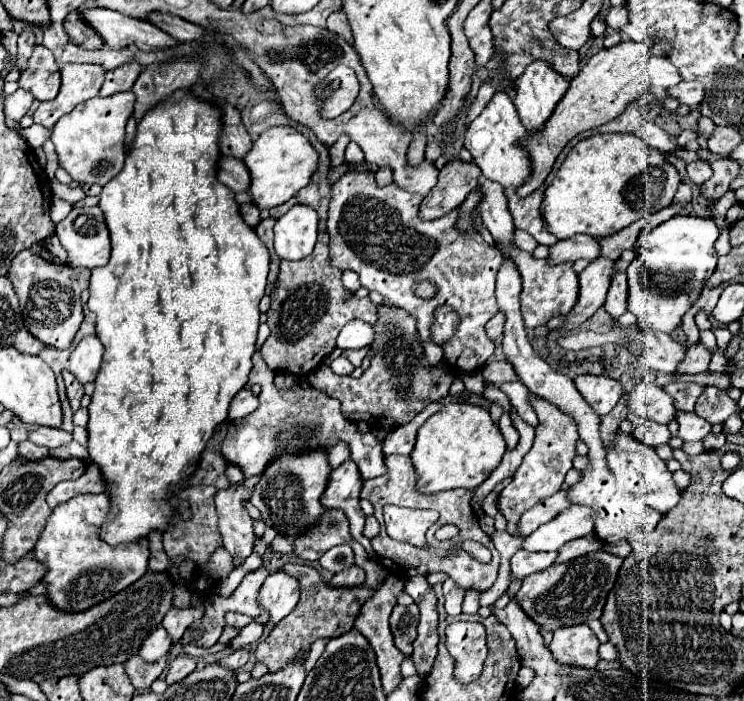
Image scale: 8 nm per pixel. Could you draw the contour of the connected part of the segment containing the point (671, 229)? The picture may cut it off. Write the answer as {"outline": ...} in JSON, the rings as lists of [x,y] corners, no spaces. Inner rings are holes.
{"outline":[[[675,215],[673,219],[639,235],[635,245],[637,257],[627,269],[629,277],[629,311],[637,315],[639,327],[671,333],[687,309],[699,299],[707,279],[717,265],[715,241],[719,229],[709,217]]]}

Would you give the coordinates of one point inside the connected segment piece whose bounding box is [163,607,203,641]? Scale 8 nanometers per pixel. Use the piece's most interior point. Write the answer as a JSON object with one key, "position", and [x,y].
{"position":[177,620]}

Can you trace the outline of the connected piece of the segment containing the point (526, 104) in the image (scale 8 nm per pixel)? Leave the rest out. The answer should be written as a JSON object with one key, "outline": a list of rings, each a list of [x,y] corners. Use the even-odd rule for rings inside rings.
{"outline":[[[539,59],[527,65],[525,73],[517,79],[515,107],[527,131],[537,131],[549,119],[559,99],[569,89],[569,79],[557,73],[549,61]]]}

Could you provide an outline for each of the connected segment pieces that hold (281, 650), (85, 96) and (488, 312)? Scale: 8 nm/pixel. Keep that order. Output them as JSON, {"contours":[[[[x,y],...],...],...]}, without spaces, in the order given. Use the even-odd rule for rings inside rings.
{"contours":[[[[299,563],[283,565],[283,573],[291,575],[299,581],[301,599],[299,599],[297,607],[293,609],[293,615],[287,615],[285,619],[281,619],[271,629],[271,635],[267,635],[265,641],[257,643],[255,657],[257,657],[257,661],[265,663],[269,667],[269,671],[281,669],[281,665],[285,665],[285,661],[293,659],[299,649],[309,649],[309,645],[321,637],[333,639],[333,637],[345,635],[353,627],[355,617],[361,611],[361,605],[373,595],[373,591],[365,589],[365,585],[361,585],[361,589],[333,589],[331,585],[321,581],[319,573],[313,567],[299,565]]],[[[65,63],[61,67],[61,91],[55,99],[45,101],[37,107],[33,113],[35,123],[51,129],[73,107],[89,101],[91,97],[97,97],[105,81],[105,73],[107,71],[97,63]]],[[[347,173],[339,181],[333,183],[331,203],[329,203],[329,219],[327,219],[327,233],[331,237],[331,261],[339,269],[351,269],[359,275],[359,281],[365,289],[381,293],[387,301],[397,307],[403,307],[411,315],[417,317],[417,329],[423,341],[431,341],[431,321],[435,319],[435,309],[441,305],[449,305],[459,315],[459,325],[455,335],[443,343],[445,361],[459,371],[473,371],[485,365],[485,361],[493,355],[495,345],[485,335],[485,323],[499,311],[495,301],[495,275],[503,261],[503,255],[497,247],[491,247],[483,241],[477,231],[461,233],[455,227],[457,223],[457,209],[437,221],[421,221],[417,211],[421,203],[421,195],[409,193],[395,183],[379,189],[371,173]],[[429,281],[437,285],[437,293],[431,299],[421,299],[413,293],[413,285]]]]}

